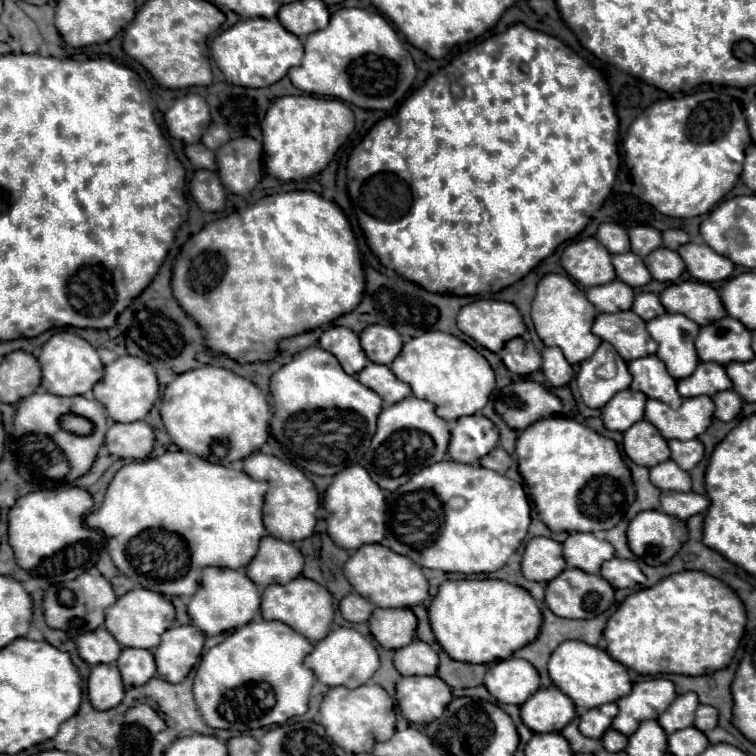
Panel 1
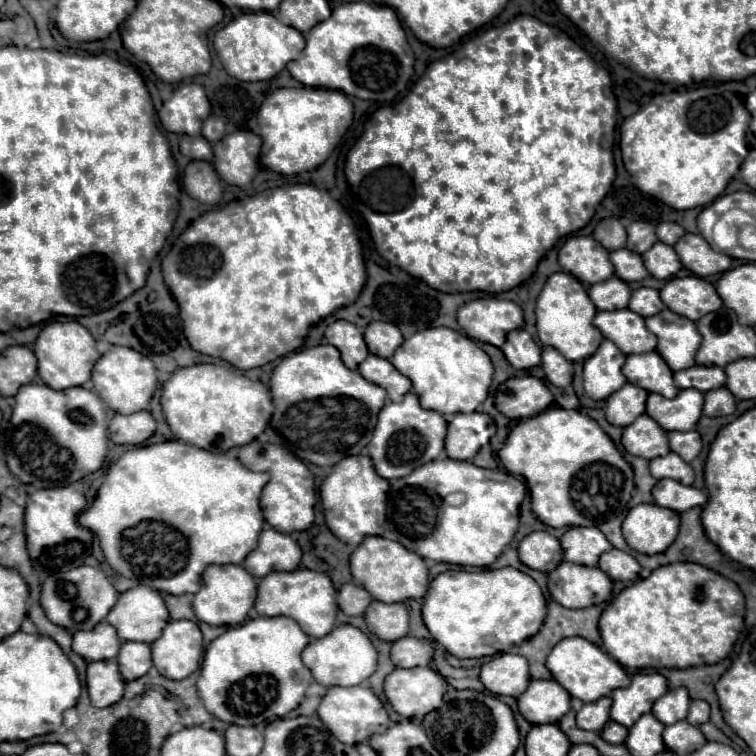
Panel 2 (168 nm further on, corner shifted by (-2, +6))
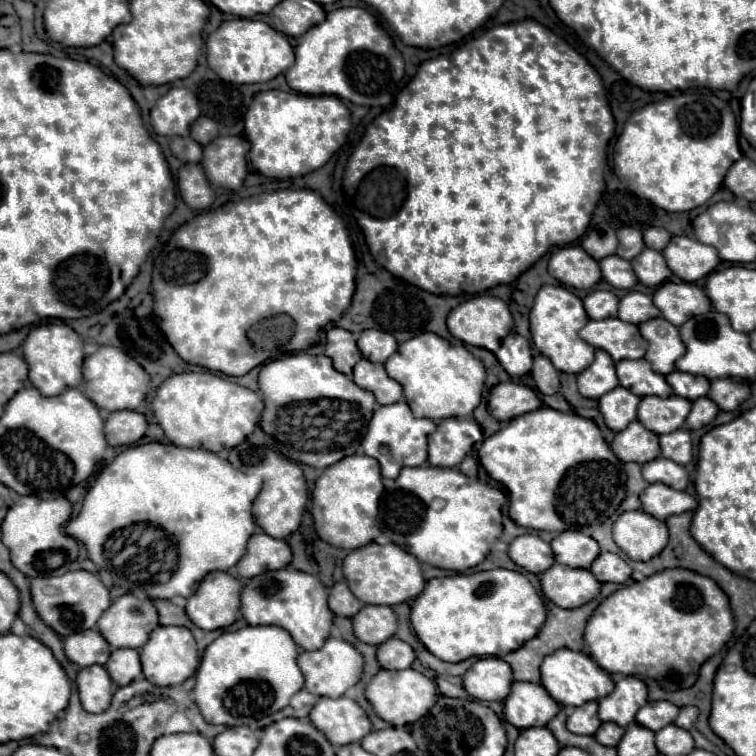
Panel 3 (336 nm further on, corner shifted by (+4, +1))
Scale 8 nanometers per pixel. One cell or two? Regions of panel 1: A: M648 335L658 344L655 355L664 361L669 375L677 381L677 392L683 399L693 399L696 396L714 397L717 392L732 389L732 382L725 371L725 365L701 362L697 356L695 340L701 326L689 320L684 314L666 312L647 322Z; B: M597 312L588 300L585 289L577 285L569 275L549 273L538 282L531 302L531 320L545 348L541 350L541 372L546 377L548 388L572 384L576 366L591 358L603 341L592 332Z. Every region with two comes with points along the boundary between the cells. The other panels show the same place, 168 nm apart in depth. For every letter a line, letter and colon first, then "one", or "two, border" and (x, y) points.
A: two, border (700, 361), (690, 375), (676, 380)
B: two, border (545, 347), (547, 345), (556, 346), (574, 367)

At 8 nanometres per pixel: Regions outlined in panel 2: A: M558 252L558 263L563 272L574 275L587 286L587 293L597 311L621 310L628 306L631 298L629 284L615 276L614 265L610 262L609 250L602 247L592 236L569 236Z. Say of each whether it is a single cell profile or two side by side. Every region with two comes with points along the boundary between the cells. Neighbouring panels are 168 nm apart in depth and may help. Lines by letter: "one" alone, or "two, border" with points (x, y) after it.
A: two, border (614, 276), (611, 275), (604, 281), (590, 284), (587, 287)

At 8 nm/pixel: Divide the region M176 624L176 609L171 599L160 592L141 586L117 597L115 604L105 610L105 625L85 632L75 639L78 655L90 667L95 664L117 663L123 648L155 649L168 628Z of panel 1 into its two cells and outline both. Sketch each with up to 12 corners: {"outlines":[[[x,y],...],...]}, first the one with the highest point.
{"outlines":[[[141,586],[105,610],[123,648],[155,649],[175,624],[171,599]],[[105,625],[75,639],[90,667],[117,663],[122,645]]]}

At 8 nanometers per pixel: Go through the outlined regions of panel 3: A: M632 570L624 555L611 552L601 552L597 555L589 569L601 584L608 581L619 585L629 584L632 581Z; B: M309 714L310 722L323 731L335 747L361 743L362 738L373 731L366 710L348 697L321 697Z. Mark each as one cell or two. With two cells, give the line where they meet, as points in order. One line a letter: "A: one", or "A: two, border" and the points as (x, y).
A: one
B: one

